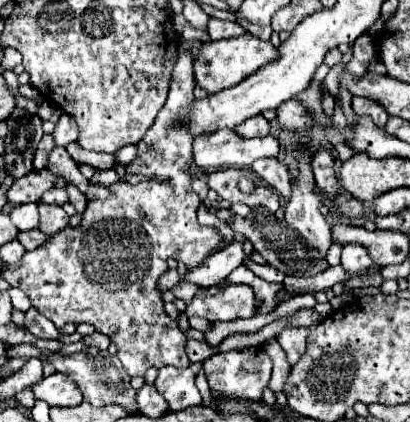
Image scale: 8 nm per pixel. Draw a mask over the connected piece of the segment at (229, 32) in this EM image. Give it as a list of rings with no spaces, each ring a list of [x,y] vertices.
[[[209,19],[209,37],[213,41],[219,39],[229,39],[229,37],[239,37],[245,35],[247,31],[239,25],[239,23],[231,23],[231,21],[221,21],[221,19]]]

